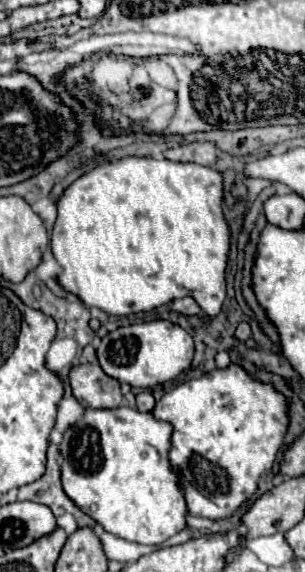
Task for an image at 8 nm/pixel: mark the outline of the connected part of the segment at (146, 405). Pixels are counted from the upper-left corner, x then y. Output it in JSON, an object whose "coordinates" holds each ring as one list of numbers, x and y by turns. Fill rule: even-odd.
{"coordinates":[[148,390,146,392,140,392,136,396,136,408,140,412,152,412,152,408,154,408,154,396]]}

